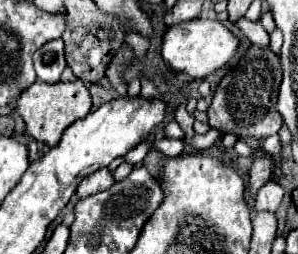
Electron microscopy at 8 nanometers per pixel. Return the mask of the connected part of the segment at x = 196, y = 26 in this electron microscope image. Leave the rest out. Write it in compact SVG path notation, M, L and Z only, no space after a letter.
M195 18L189 22L172 25L165 38L163 38L163 48L161 56L163 60L177 72L187 72L191 78L207 78L219 68L225 68L229 60L237 54L241 40L231 34L219 20L203 20Z

